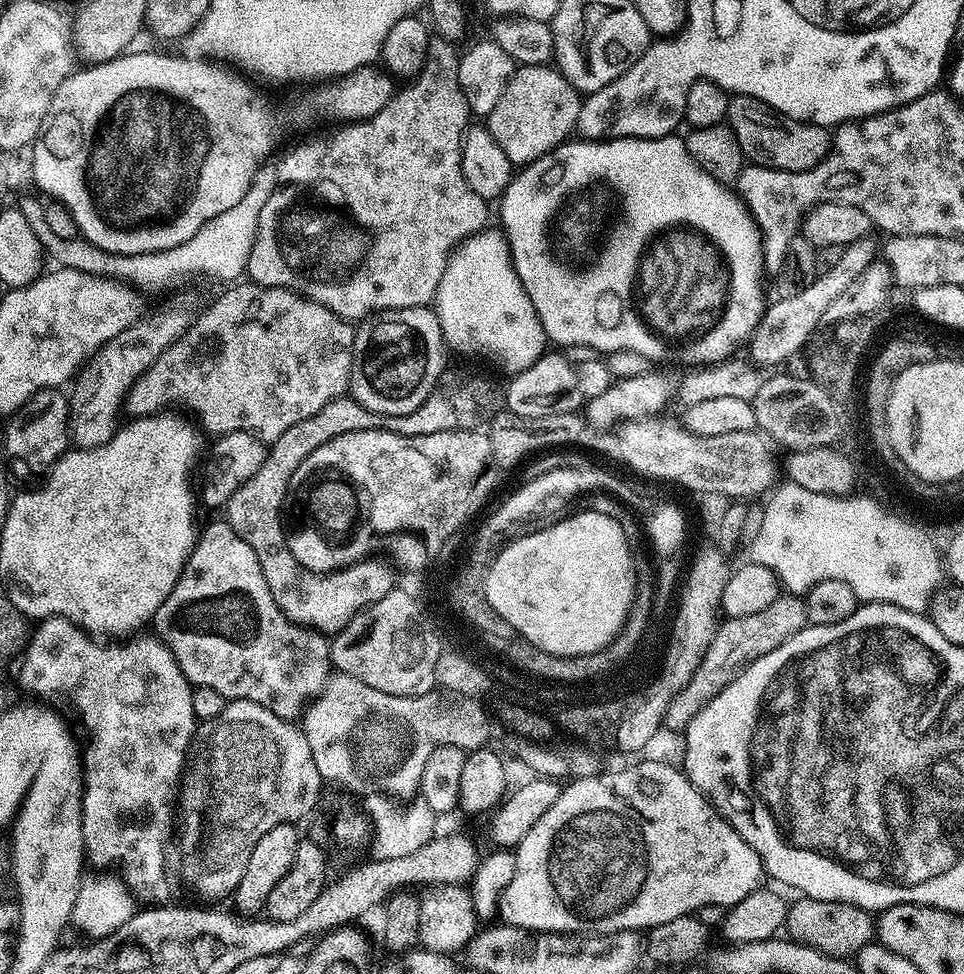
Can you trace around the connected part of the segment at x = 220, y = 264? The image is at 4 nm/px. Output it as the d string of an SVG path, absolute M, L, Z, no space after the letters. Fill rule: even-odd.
M262 166L254 174L254 182L250 182L250 190L246 190L246 195L235 206L230 206L226 214L218 214L218 218L210 218L210 222L206 222L206 226L202 226L202 230L198 230L198 234L194 234L190 242L170 250L134 256L112 256L109 252L98 250L86 239L67 240L66 237L59 236L48 225L48 216L40 205L39 195L22 197L18 201L18 207L26 218L26 223L30 225L30 230L34 230L34 235L43 246L45 253L51 259L53 256L59 267L104 276L124 286L131 286L133 289L141 288L144 292L164 292L167 288L176 288L179 284L194 279L195 276L209 276L212 280L228 280L224 282L239 281L248 270L248 259L250 250L254 250L254 238L258 234L258 218L262 214L262 206L266 206L270 194L274 194L276 185L275 167Z

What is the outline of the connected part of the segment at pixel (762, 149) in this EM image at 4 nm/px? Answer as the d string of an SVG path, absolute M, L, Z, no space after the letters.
M733 95L728 102L728 127L734 130L738 146L742 146L745 161L774 168L777 172L805 172L826 158L832 148L833 133L822 124L807 124L790 120L760 100L749 96Z

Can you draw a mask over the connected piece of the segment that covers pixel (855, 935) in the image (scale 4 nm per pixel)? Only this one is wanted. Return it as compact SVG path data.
M800 896L788 904L786 932L797 944L805 944L827 956L855 957L862 946L873 943L878 936L878 924L873 913L846 902L822 902L822 898Z

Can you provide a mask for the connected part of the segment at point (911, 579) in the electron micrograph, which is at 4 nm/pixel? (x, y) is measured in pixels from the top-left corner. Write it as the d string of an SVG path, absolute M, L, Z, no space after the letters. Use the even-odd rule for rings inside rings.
M784 482L784 485L782 484L783 483L767 497L766 503L764 504L765 514L763 515L762 530L759 531L757 537L750 540L750 546L752 546L751 559L755 561L755 563L766 566L772 570L778 579L780 579L780 583L785 593L803 597L804 593L809 592L818 582L822 582L823 580L838 580L840 582L846 582L846 586L850 586L850 590L854 590L856 599L860 602L893 604L902 610L910 610L911 612L918 612L921 614L927 613L929 609L931 609L934 603L934 597L941 591L942 585L940 585L940 583L943 582L944 578L946 580L946 564L934 550L936 544L927 537L927 534L922 534L920 531L916 531L916 528L900 523L900 520L896 520L894 516L885 515L876 505L868 503L868 499L845 501L840 500L837 496L815 493L814 490L802 490L802 486L798 486L791 482Z

